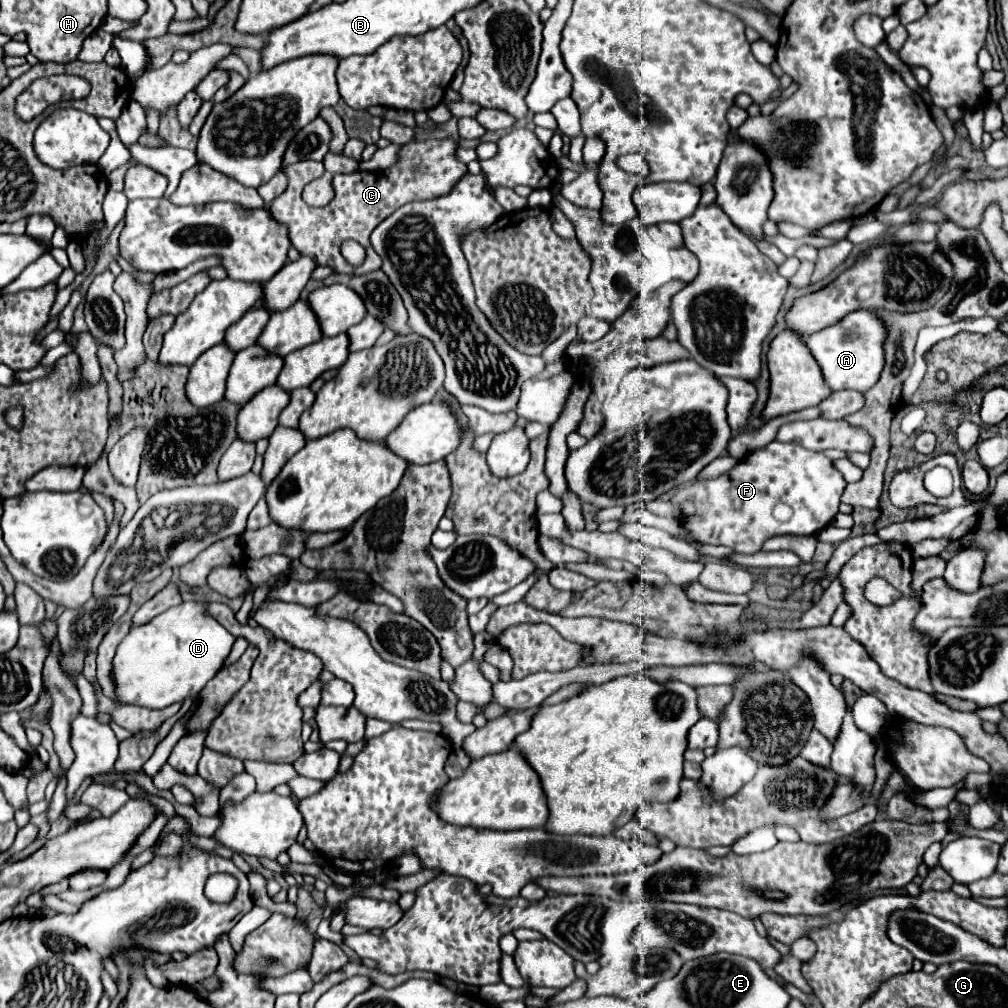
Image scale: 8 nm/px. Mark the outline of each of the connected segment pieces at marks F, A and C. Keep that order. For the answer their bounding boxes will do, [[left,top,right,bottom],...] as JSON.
[[672,441,846,553],[806,311,888,393],[270,139,468,275]]

